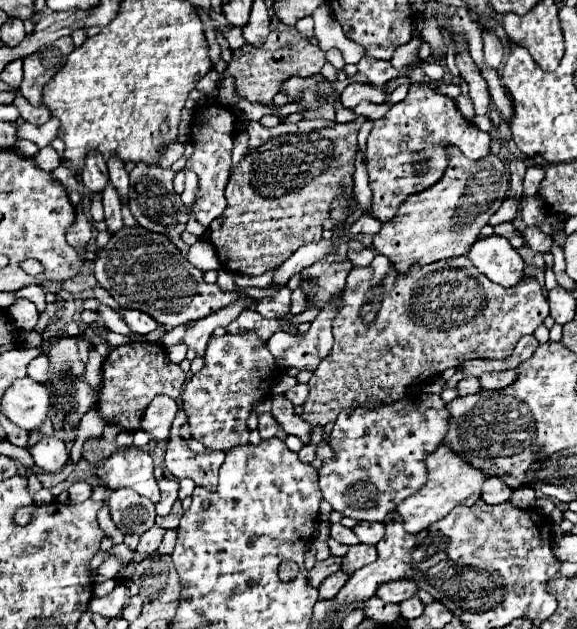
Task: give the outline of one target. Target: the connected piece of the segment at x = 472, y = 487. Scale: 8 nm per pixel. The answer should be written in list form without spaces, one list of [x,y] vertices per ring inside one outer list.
[[[440,445],[434,453],[426,457],[426,469],[428,469],[426,485],[416,495],[408,497],[396,507],[396,513],[400,513],[404,529],[408,533],[420,533],[428,529],[432,523],[446,517],[456,505],[474,505],[480,499],[480,487],[486,481],[486,477],[478,469],[472,469],[472,465],[456,457],[456,453],[452,453],[452,449],[448,449],[446,445]]]

